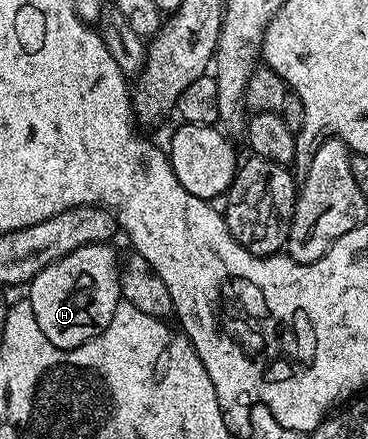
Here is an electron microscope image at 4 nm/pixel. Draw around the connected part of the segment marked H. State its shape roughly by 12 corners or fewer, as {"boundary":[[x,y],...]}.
{"boundary":[[112,243],[79,246],[27,285],[47,342],[76,350],[121,298]]}

